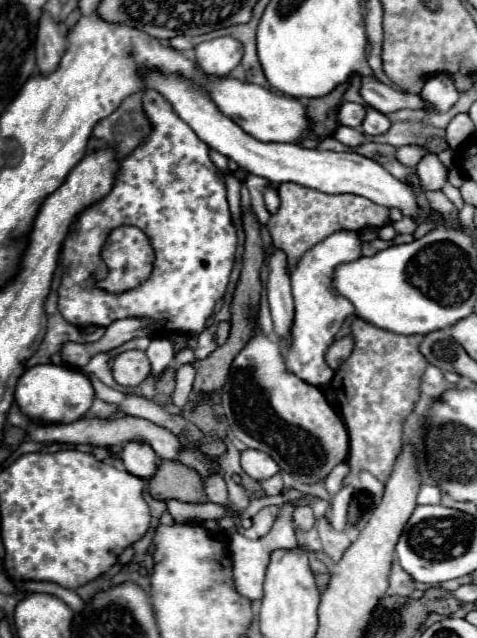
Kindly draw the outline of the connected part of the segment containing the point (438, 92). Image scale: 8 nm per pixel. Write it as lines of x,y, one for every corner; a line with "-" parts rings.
435,74
425,82
425,86
421,90
421,96
429,104
431,110
445,112
457,102
459,90
455,88
455,82
451,82
451,76

